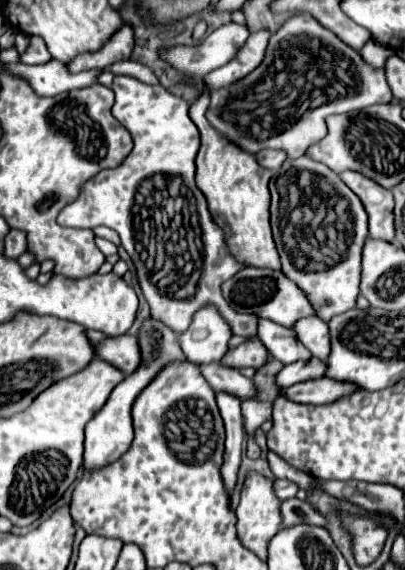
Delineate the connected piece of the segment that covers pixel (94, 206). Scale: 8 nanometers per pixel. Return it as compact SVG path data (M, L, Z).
M115 76L111 90L115 92L115 104L111 112L129 130L133 138L133 150L117 168L107 168L95 174L93 178L89 178L81 186L79 196L59 212L57 216L59 226L95 228L95 224L103 224L113 228L121 236L121 244L129 252L137 268L141 290L151 306L151 316L157 316L157 320L165 320L165 324L169 324L173 332L181 334L181 330L187 330L193 320L193 314L205 308L207 304L211 304L219 310L223 320L229 324L233 336L243 336L243 338L255 336L257 318L249 314L233 312L233 308L229 308L229 304L221 296L223 280L229 280L229 276L233 276L233 272L237 272L241 264L237 264L233 256L229 256L225 248L223 232L213 222L203 192L195 186L193 160L199 150L199 132L187 114L189 102L185 102L179 96L173 96L161 84L149 86L131 76Z

